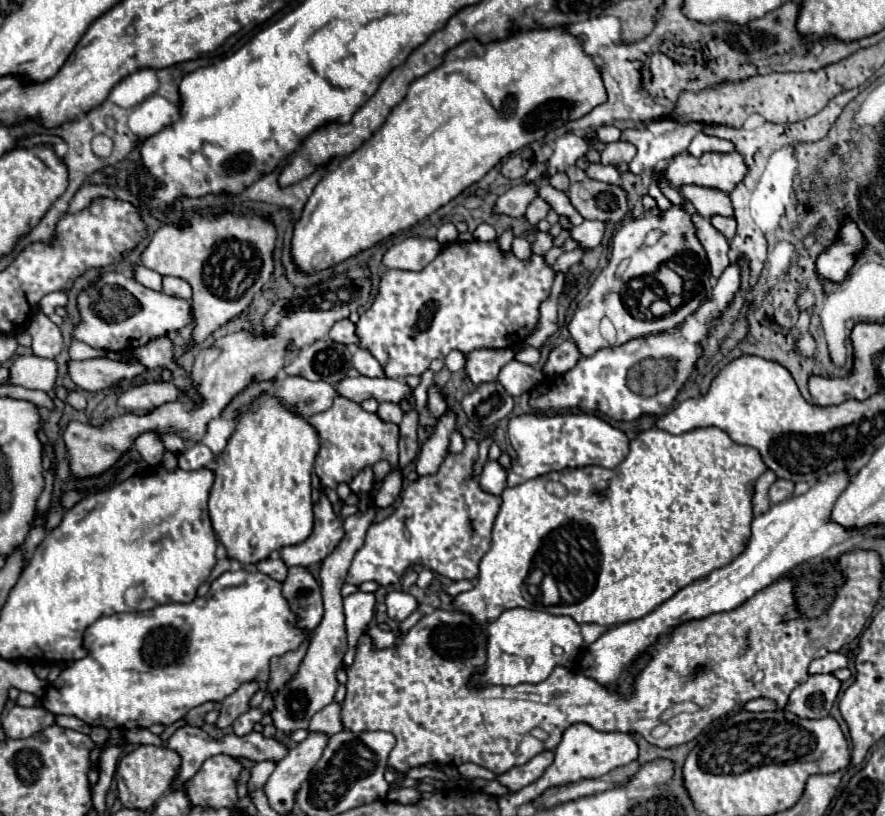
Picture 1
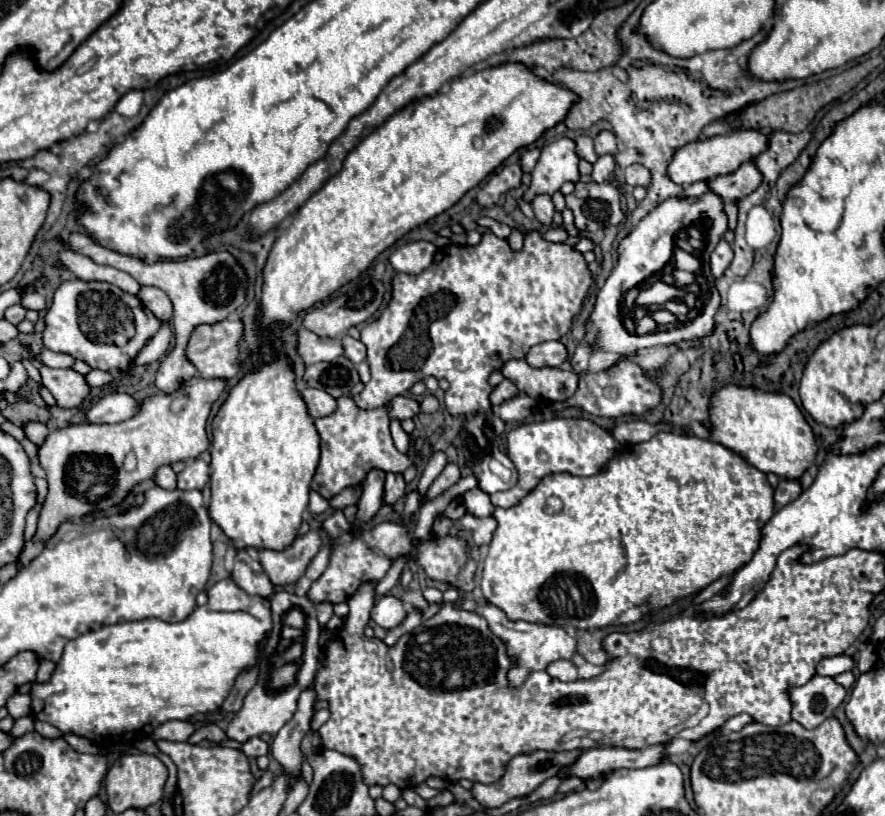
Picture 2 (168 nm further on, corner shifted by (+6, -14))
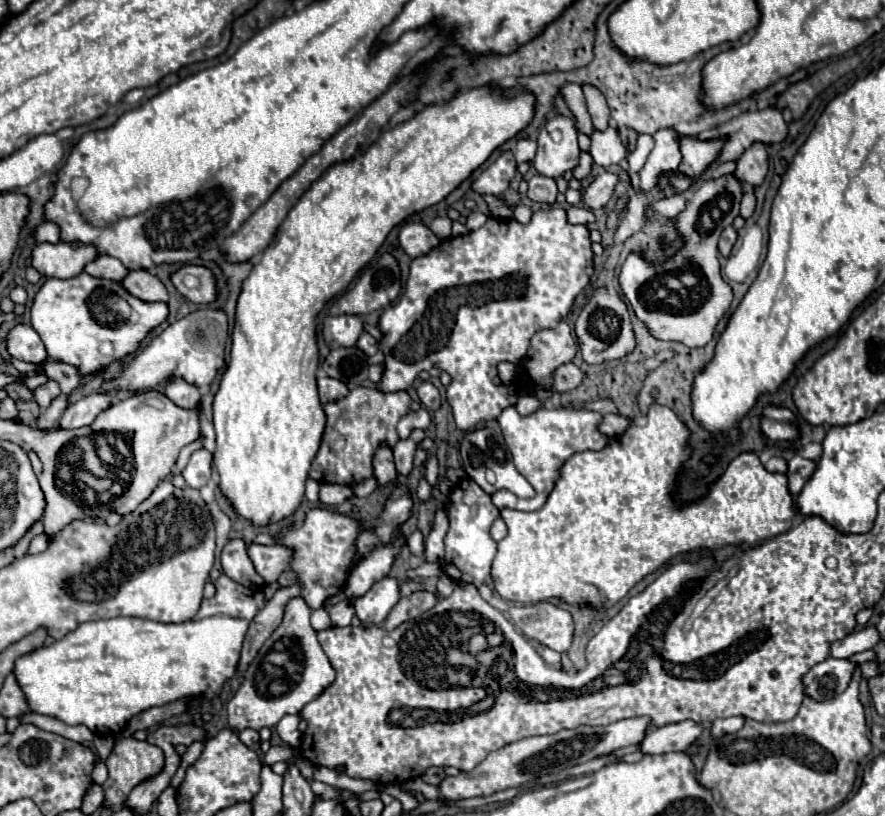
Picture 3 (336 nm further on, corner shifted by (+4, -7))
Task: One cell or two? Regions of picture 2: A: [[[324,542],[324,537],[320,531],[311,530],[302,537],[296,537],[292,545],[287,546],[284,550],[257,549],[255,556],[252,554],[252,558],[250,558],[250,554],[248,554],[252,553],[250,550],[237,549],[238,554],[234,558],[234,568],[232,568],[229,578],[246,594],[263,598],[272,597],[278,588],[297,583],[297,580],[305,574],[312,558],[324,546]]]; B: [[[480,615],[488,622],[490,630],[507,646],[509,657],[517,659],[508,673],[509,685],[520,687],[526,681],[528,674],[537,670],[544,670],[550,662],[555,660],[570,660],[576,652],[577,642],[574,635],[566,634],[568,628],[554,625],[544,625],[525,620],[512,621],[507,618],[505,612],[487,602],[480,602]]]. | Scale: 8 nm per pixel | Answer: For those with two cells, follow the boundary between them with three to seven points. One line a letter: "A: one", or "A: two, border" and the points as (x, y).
A: two, border (255, 555), (261, 569), (276, 589)
B: one

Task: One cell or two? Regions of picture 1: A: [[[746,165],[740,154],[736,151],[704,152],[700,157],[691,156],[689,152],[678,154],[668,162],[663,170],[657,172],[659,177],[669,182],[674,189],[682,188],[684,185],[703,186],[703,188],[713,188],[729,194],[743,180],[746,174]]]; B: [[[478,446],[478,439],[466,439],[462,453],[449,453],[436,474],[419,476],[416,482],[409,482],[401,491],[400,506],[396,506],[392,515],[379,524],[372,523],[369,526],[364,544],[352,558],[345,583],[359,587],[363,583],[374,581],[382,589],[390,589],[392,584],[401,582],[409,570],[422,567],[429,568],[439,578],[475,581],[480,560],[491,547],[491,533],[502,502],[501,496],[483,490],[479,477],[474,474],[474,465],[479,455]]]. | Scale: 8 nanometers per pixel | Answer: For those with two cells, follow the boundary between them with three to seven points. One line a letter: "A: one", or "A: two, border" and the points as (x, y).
A: one
B: one

